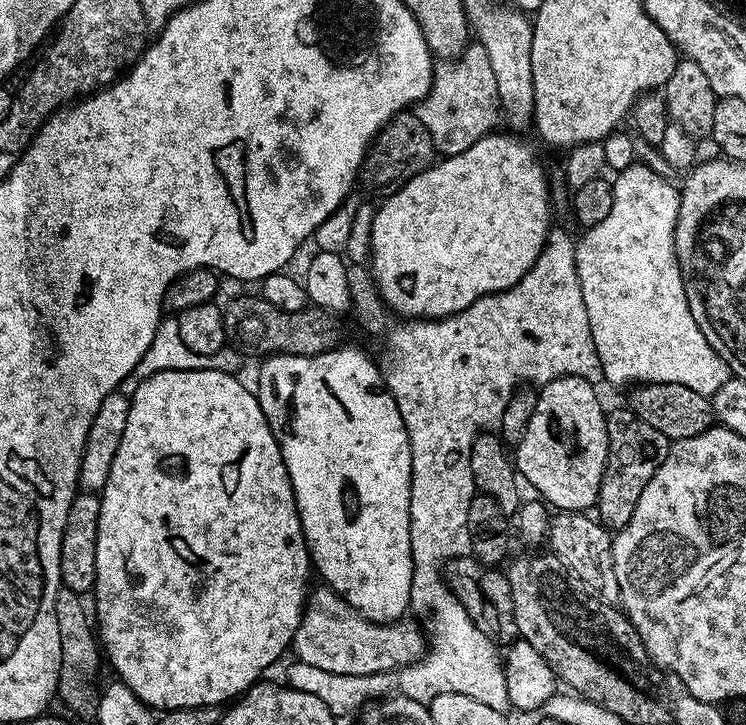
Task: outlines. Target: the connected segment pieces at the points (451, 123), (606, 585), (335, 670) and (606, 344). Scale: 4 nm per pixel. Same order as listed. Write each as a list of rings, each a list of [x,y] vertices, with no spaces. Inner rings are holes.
[[[469,43],[456,60],[435,65],[428,97],[420,101],[418,115],[422,126],[430,130],[437,153],[445,157],[462,154],[462,150],[489,135],[495,129],[492,127],[501,123],[498,82],[494,80],[490,58],[486,58],[486,50],[480,43]]]
[[[561,512],[549,519],[546,542],[549,551],[568,568],[569,572],[583,584],[593,596],[597,596],[604,604],[615,605],[620,599],[618,578],[614,578],[614,558],[612,557],[612,536],[609,529],[605,528],[595,517],[581,512]]]
[[[327,586],[313,587],[309,591],[300,613],[298,630],[292,635],[291,651],[295,659],[306,662],[306,666],[318,666],[318,670],[330,670],[330,674],[343,676],[369,676],[379,672],[395,673],[409,664],[415,664],[426,651],[426,636],[420,633],[419,623],[411,624],[408,618],[401,618],[391,624],[375,624],[359,612],[354,611],[336,591]]]
[[[634,162],[625,172],[619,173],[612,180],[614,190],[614,206],[610,206],[610,214],[598,222],[598,226],[587,229],[584,237],[576,240],[576,269],[582,286],[582,302],[586,302],[586,318],[590,318],[590,334],[594,334],[594,350],[598,350],[598,358],[602,362],[604,380],[612,384],[624,384],[627,380],[640,380],[644,384],[661,384],[662,382],[678,382],[682,386],[690,386],[690,390],[698,390],[698,394],[711,397],[712,393],[724,387],[730,378],[728,363],[717,354],[706,342],[706,334],[698,330],[698,322],[694,322],[694,314],[690,314],[690,302],[686,302],[686,290],[684,279],[678,266],[676,247],[674,246],[674,230],[678,222],[678,210],[680,209],[680,193],[677,185],[663,180],[652,168],[647,168],[641,162]]]

